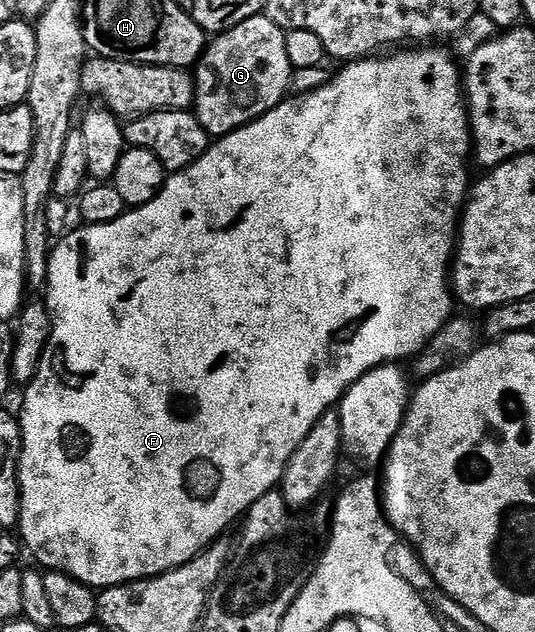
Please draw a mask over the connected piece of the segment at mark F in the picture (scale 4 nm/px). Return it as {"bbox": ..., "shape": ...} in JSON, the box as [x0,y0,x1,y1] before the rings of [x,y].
{"bbox":[18,48,472,588],"shape":[[[416,48],[416,49],[420,49],[420,50],[404,50],[404,51],[402,51],[402,52],[401,52],[401,54],[388,54],[388,53],[385,53],[385,54],[384,54],[384,55],[383,55],[383,56],[373,56],[373,57],[371,57],[371,58],[361,58],[361,59],[359,59],[359,60],[352,60],[352,61],[349,61],[349,62],[348,62],[348,63],[347,63],[347,65],[345,65],[345,66],[348,66],[348,67],[346,67],[346,68],[345,68],[345,70],[340,70],[340,71],[338,71],[338,72],[337,72],[337,74],[335,74],[335,73],[333,73],[333,74],[332,74],[332,75],[331,75],[331,77],[329,77],[329,79],[328,79],[328,82],[327,82],[327,83],[326,83],[326,84],[325,84],[325,86],[319,86],[319,88],[318,88],[318,89],[316,89],[316,90],[312,90],[312,91],[310,91],[310,93],[309,93],[309,94],[297,94],[297,95],[295,95],[295,96],[289,96],[289,97],[287,97],[287,98],[285,98],[285,99],[284,99],[284,101],[283,101],[283,102],[279,102],[279,103],[278,103],[278,104],[277,104],[277,106],[276,106],[276,107],[275,107],[275,108],[274,108],[274,109],[272,109],[272,110],[271,110],[271,111],[270,111],[270,112],[266,112],[266,113],[265,113],[265,114],[264,114],[264,115],[262,115],[262,116],[261,116],[261,117],[260,117],[260,118],[256,118],[256,119],[255,119],[255,120],[253,120],[253,121],[252,121],[252,122],[247,122],[247,124],[245,124],[245,126],[243,126],[243,127],[242,127],[242,128],[238,128],[238,129],[237,129],[237,130],[235,130],[235,131],[234,131],[234,132],[230,132],[230,133],[229,133],[229,134],[226,134],[226,135],[223,135],[223,136],[220,136],[220,137],[217,137],[217,138],[216,138],[216,139],[215,139],[215,141],[213,141],[213,142],[212,142],[212,143],[211,143],[211,145],[209,145],[209,147],[208,147],[208,151],[206,151],[206,153],[205,153],[205,154],[203,154],[203,156],[202,156],[202,157],[200,157],[200,159],[198,159],[198,160],[197,160],[197,161],[196,161],[196,162],[195,162],[195,163],[194,163],[194,164],[190,164],[190,165],[189,165],[189,166],[188,166],[188,167],[186,167],[186,169],[185,169],[185,170],[178,170],[178,171],[175,171],[175,173],[173,173],[173,174],[172,174],[172,175],[171,175],[171,177],[169,177],[169,178],[168,178],[168,179],[167,179],[167,181],[165,181],[165,184],[164,184],[164,186],[163,186],[163,187],[162,187],[162,189],[161,189],[161,190],[160,190],[160,191],[159,191],[159,192],[158,192],[158,196],[154,196],[154,200],[150,200],[150,201],[149,201],[149,202],[147,202],[147,203],[146,203],[146,204],[145,204],[145,206],[137,206],[137,207],[135,207],[135,208],[132,208],[132,209],[129,209],[129,210],[128,210],[128,211],[127,211],[127,212],[125,212],[125,213],[124,213],[124,215],[123,215],[123,216],[122,216],[122,217],[120,217],[120,218],[119,218],[119,219],[118,219],[118,220],[114,220],[114,221],[113,221],[113,222],[111,222],[111,223],[110,223],[110,224],[98,224],[98,225],[97,225],[97,226],[89,226],[89,225],[87,225],[87,224],[84,224],[84,225],[81,225],[81,227],[82,227],[82,228],[81,228],[81,230],[76,230],[76,231],[74,231],[74,230],[75,230],[75,229],[73,229],[73,230],[72,230],[72,231],[71,231],[71,232],[68,232],[68,233],[66,233],[66,234],[64,234],[64,236],[63,236],[63,237],[61,237],[61,238],[60,238],[60,239],[59,239],[59,241],[57,241],[57,242],[56,242],[56,243],[55,243],[55,246],[54,246],[54,249],[53,249],[53,251],[52,251],[52,258],[51,258],[51,259],[50,259],[50,260],[49,260],[49,261],[48,261],[48,285],[47,285],[47,287],[46,287],[46,295],[47,295],[47,294],[48,294],[48,298],[47,298],[47,297],[46,297],[46,305],[47,305],[47,307],[48,307],[48,311],[49,311],[49,312],[50,312],[50,316],[51,316],[51,317],[52,317],[52,331],[51,331],[51,332],[50,332],[50,340],[49,340],[49,341],[48,341],[48,343],[47,343],[47,344],[46,344],[46,348],[45,348],[45,349],[44,349],[44,355],[43,355],[43,356],[42,356],[42,360],[41,360],[41,361],[40,361],[40,367],[39,367],[39,368],[38,368],[38,372],[37,372],[37,373],[36,373],[36,375],[35,375],[35,376],[33,376],[33,377],[32,377],[32,381],[31,381],[31,382],[29,382],[29,383],[27,383],[27,386],[26,386],[26,389],[25,389],[25,390],[28,390],[28,391],[26,391],[26,392],[25,392],[25,394],[24,394],[24,414],[23,414],[23,413],[21,413],[21,414],[20,414],[20,415],[19,415],[19,419],[20,419],[20,427],[21,427],[21,428],[22,428],[22,432],[23,432],[23,433],[24,433],[24,451],[22,451],[22,452],[21,452],[21,453],[20,453],[20,495],[21,495],[21,496],[22,496],[22,512],[21,512],[21,513],[20,513],[20,524],[19,524],[19,527],[18,527],[18,534],[19,534],[19,537],[20,537],[20,538],[21,538],[21,539],[22,539],[22,542],[23,542],[23,545],[24,545],[24,546],[25,546],[25,547],[26,547],[26,550],[27,550],[27,553],[28,553],[28,550],[29,550],[29,552],[30,552],[30,553],[32,553],[32,554],[33,554],[33,556],[34,556],[34,557],[36,557],[36,558],[37,558],[37,560],[38,560],[38,561],[40,561],[40,562],[41,562],[41,564],[40,564],[40,563],[39,563],[39,565],[40,565],[40,566],[41,566],[41,567],[43,567],[43,569],[44,569],[44,570],[45,570],[45,571],[49,571],[49,570],[57,570],[57,571],[58,571],[58,572],[62,572],[62,573],[63,573],[63,574],[68,574],[68,575],[69,575],[69,576],[70,576],[70,577],[71,577],[71,578],[73,578],[73,579],[74,579],[74,580],[78,580],[78,581],[79,581],[79,582],[81,582],[81,583],[82,583],[82,584],[86,584],[86,585],[87,585],[87,586],[91,586],[91,587],[93,587],[93,588],[103,588],[103,587],[106,587],[106,586],[121,586],[121,584],[122,584],[122,583],[124,583],[124,582],[134,582],[134,581],[137,581],[137,580],[139,580],[139,579],[142,579],[142,578],[146,578],[146,577],[149,577],[149,576],[155,576],[155,575],[157,575],[157,574],[164,574],[164,573],[166,573],[166,572],[167,572],[167,571],[168,571],[168,570],[173,570],[173,569],[174,569],[174,568],[178,568],[178,567],[179,567],[179,566],[181,566],[181,565],[182,565],[182,564],[186,564],[186,563],[187,563],[187,562],[188,562],[188,561],[190,561],[190,560],[191,560],[191,558],[193,558],[193,557],[194,557],[194,556],[198,556],[198,555],[199,555],[199,554],[200,554],[200,551],[201,551],[201,550],[204,550],[204,549],[205,549],[205,548],[207,548],[207,546],[210,546],[210,545],[212,545],[212,543],[213,543],[213,542],[215,542],[215,541],[217,541],[217,539],[219,539],[219,538],[220,538],[220,537],[221,537],[221,535],[223,535],[223,534],[220,534],[220,533],[222,533],[222,532],[223,532],[223,530],[224,530],[224,529],[226,529],[226,528],[227,528],[227,526],[228,526],[228,525],[230,525],[230,524],[231,524],[231,522],[232,522],[232,521],[234,521],[234,520],[235,520],[235,518],[236,518],[236,521],[237,521],[237,520],[240,520],[240,519],[243,519],[243,517],[244,517],[244,515],[245,515],[245,514],[247,514],[247,512],[248,512],[248,510],[249,510],[249,509],[250,509],[250,508],[251,508],[251,507],[252,507],[252,505],[253,505],[253,504],[255,504],[255,503],[256,503],[256,501],[257,501],[257,500],[259,500],[259,498],[260,498],[260,497],[262,497],[262,495],[264,495],[264,494],[271,494],[271,493],[273,493],[273,491],[275,491],[275,490],[276,490],[276,489],[277,489],[277,487],[279,487],[279,486],[280,486],[280,485],[281,485],[281,482],[282,482],[282,479],[283,479],[283,477],[284,477],[284,470],[285,470],[285,469],[286,469],[286,468],[287,468],[287,466],[288,466],[288,461],[289,461],[289,460],[290,460],[290,456],[291,456],[291,455],[292,455],[292,453],[293,453],[293,452],[295,452],[295,450],[296,450],[296,449],[297,449],[297,448],[298,448],[298,447],[300,447],[300,445],[301,445],[301,444],[302,444],[302,440],[306,440],[306,436],[307,436],[307,435],[308,435],[308,433],[309,433],[309,432],[310,432],[310,428],[314,428],[314,424],[318,424],[318,420],[319,420],[319,419],[320,419],[320,417],[321,417],[321,416],[322,416],[322,415],[323,415],[323,414],[324,414],[324,413],[326,413],[326,412],[327,412],[327,411],[328,411],[328,410],[331,410],[331,409],[333,409],[333,407],[335,407],[335,406],[336,406],[336,405],[337,405],[337,403],[339,403],[339,401],[340,401],[340,399],[341,399],[341,398],[343,398],[343,397],[344,397],[344,394],[345,394],[345,392],[347,392],[347,390],[348,390],[348,389],[350,389],[350,388],[351,388],[351,386],[352,386],[352,385],[354,385],[354,383],[356,383],[356,382],[357,382],[357,381],[358,381],[358,379],[360,379],[360,378],[361,378],[361,377],[362,377],[362,376],[366,376],[366,375],[367,375],[367,374],[368,374],[368,373],[370,373],[370,371],[371,371],[371,370],[373,370],[373,369],[374,369],[374,368],[378,368],[378,367],[379,367],[379,366],[383,366],[383,365],[385,365],[385,364],[396,364],[396,363],[399,363],[399,362],[400,362],[400,361],[401,361],[401,360],[400,360],[400,359],[399,359],[399,358],[408,358],[408,357],[409,357],[409,358],[408,358],[408,359],[411,359],[411,358],[412,358],[412,357],[413,357],[413,356],[415,356],[415,355],[417,355],[417,354],[419,354],[419,353],[420,353],[420,351],[421,351],[421,350],[423,350],[423,349],[424,349],[424,347],[425,347],[425,346],[427,346],[427,344],[428,344],[428,342],[429,342],[429,341],[430,341],[430,339],[432,339],[432,337],[433,337],[433,336],[435,336],[435,334],[436,334],[436,333],[438,333],[438,332],[439,332],[439,330],[441,330],[441,328],[443,328],[443,327],[444,327],[444,325],[445,325],[445,324],[447,324],[447,322],[449,322],[449,320],[450,320],[450,319],[451,319],[451,318],[452,318],[452,317],[453,317],[453,314],[454,314],[454,311],[452,311],[452,302],[453,302],[453,306],[454,306],[454,294],[453,294],[453,291],[452,291],[452,290],[451,290],[451,289],[450,289],[450,267],[451,267],[451,265],[452,265],[452,263],[453,263],[453,261],[454,261],[454,251],[455,251],[455,249],[456,249],[456,247],[457,247],[457,245],[458,245],[458,212],[460,212],[460,211],[463,211],[463,209],[464,209],[464,207],[465,207],[465,205],[466,205],[466,199],[467,199],[467,198],[468,198],[468,197],[469,197],[469,194],[470,194],[470,181],[469,181],[469,182],[468,182],[468,162],[469,162],[469,166],[470,166],[470,155],[471,155],[471,154],[472,154],[472,132],[471,132],[471,129],[470,129],[470,123],[469,123],[469,121],[468,121],[468,107],[467,107],[467,105],[466,105],[466,91],[465,91],[465,89],[464,89],[464,87],[463,87],[463,85],[462,85],[462,70],[461,70],[461,67],[459,67],[459,68],[458,68],[458,67],[456,67],[456,66],[455,66],[455,64],[454,64],[454,63],[452,63],[452,58],[451,58],[451,56],[450,56],[450,55],[448,55],[448,54],[447,54],[447,52],[446,52],[446,51],[444,51],[444,50],[428,50],[428,49],[432,49],[432,48]]]}

